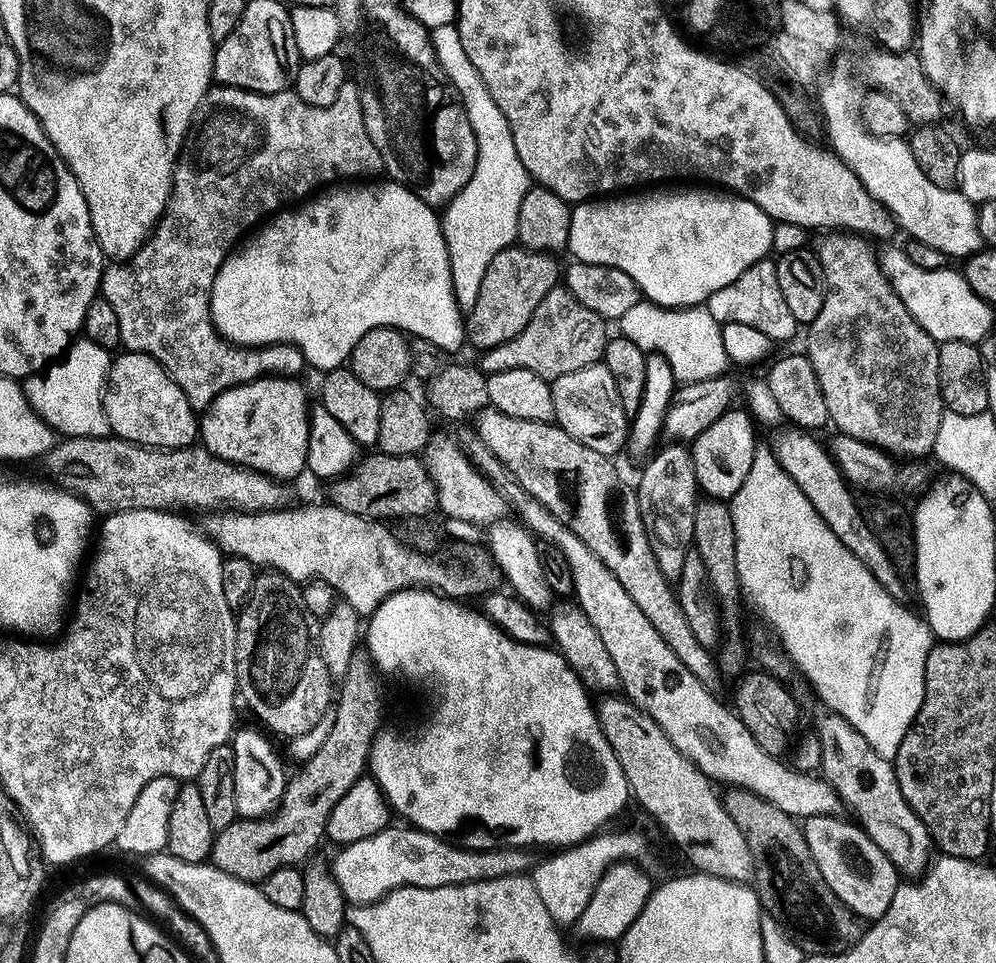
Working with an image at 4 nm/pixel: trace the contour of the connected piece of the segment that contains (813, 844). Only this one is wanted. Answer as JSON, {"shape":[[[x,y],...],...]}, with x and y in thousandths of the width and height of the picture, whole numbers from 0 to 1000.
{"shape":[[[833,846],[808,848],[805,859],[811,888],[821,899],[826,919],[864,954],[877,955],[888,949],[897,936],[904,908],[899,894],[885,883],[862,856],[847,850]]]}

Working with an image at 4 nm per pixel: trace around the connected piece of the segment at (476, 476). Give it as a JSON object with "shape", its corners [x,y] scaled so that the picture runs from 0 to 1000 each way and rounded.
{"shape":[[[431,452],[424,477],[438,506],[441,531],[452,539],[463,539],[481,546],[493,546],[511,535],[512,524],[505,510],[491,498],[473,478],[461,460],[450,453]]]}

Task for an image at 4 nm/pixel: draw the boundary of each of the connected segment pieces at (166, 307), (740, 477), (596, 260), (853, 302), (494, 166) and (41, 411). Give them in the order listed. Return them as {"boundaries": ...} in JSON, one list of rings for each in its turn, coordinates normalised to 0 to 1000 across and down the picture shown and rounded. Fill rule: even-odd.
{"boundaries":[[[[346,85],[336,106],[326,112],[311,110],[300,102],[273,106],[271,102],[259,102],[259,96],[241,98],[241,91],[224,89],[210,90],[205,102],[211,102],[213,106],[217,104],[223,108],[231,108],[231,110],[245,110],[257,123],[265,127],[265,131],[269,133],[269,147],[265,156],[255,164],[255,166],[265,166],[265,168],[251,168],[251,174],[247,174],[245,181],[241,179],[241,183],[233,187],[229,185],[229,187],[217,189],[213,187],[213,181],[195,179],[195,170],[188,164],[197,166],[199,162],[193,162],[195,158],[186,157],[180,163],[183,172],[177,172],[179,181],[173,181],[173,185],[179,185],[179,193],[173,193],[173,200],[165,216],[165,222],[154,237],[152,245],[133,265],[132,270],[112,272],[105,277],[100,288],[99,302],[99,306],[114,320],[114,325],[118,328],[118,337],[121,343],[120,357],[130,366],[142,366],[157,373],[187,409],[195,426],[208,424],[219,409],[240,399],[250,399],[265,390],[297,393],[302,389],[301,385],[306,385],[307,379],[303,363],[295,360],[294,357],[242,359],[226,353],[213,337],[213,323],[211,322],[213,294],[223,272],[229,263],[234,261],[238,250],[254,235],[260,234],[270,222],[276,222],[295,210],[295,187],[291,189],[287,179],[291,174],[295,177],[297,156],[299,156],[299,187],[303,189],[305,205],[334,189],[377,184],[373,182],[378,178],[381,180],[386,172],[376,147],[371,147],[371,139],[367,139],[361,93],[356,86]],[[191,179],[197,181],[197,189],[191,187]]],[[[739,427],[727,428],[725,434],[713,442],[713,447],[705,447],[703,454],[693,461],[700,508],[716,519],[731,521],[737,513],[741,513],[745,501],[749,501],[749,492],[753,492],[761,464],[759,449],[755,445],[756,433],[750,427]]],[[[649,197],[645,201],[634,200],[614,204],[605,208],[583,209],[574,216],[574,229],[572,231],[572,247],[570,248],[569,261],[575,262],[577,269],[584,273],[592,273],[594,276],[608,276],[621,281],[632,289],[632,292],[639,297],[642,304],[656,316],[668,320],[698,319],[708,315],[713,305],[727,300],[733,295],[740,294],[752,276],[757,275],[760,271],[768,269],[771,260],[777,255],[777,231],[768,220],[758,214],[747,205],[739,205],[731,199],[723,197],[689,197],[687,199],[659,199],[663,197]]],[[[831,241],[826,245],[828,246],[822,251],[821,255],[819,254],[819,263],[826,278],[828,312],[825,322],[821,324],[820,330],[815,332],[813,340],[810,342],[810,345],[812,345],[809,369],[817,380],[817,388],[821,388],[821,401],[825,401],[825,413],[829,413],[831,435],[836,441],[839,439],[838,448],[840,450],[853,455],[861,455],[870,461],[877,461],[879,465],[886,465],[897,475],[912,474],[908,476],[924,476],[920,474],[928,474],[930,471],[932,474],[937,468],[943,439],[946,438],[950,427],[948,414],[944,408],[944,398],[942,397],[942,363],[944,362],[944,357],[934,351],[934,347],[930,347],[926,343],[926,339],[918,332],[914,324],[910,322],[910,318],[906,317],[905,310],[898,305],[896,295],[889,289],[889,285],[885,280],[883,265],[873,255],[874,250],[872,248],[856,241]]],[[[457,24],[440,27],[433,30],[432,36],[434,47],[438,50],[438,59],[442,62],[442,71],[457,89],[478,140],[476,181],[444,220],[456,305],[463,321],[469,322],[476,318],[480,301],[484,301],[484,289],[488,286],[488,276],[492,276],[492,268],[517,252],[520,222],[524,206],[532,194],[532,184],[524,172],[524,164],[520,164],[520,156],[516,156],[514,136],[504,114],[500,114],[476,64],[472,64],[468,52],[464,50],[461,28]]],[[[77,351],[68,364],[53,374],[43,386],[27,391],[22,402],[32,425],[61,454],[106,453],[110,448],[104,432],[103,411],[112,376],[109,362],[96,354]]]]}

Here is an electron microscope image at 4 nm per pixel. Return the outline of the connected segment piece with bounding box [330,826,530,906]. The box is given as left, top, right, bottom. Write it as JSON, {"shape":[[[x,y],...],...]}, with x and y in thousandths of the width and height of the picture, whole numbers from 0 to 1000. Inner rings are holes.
{"shape":[[[397,858],[385,860],[380,866],[363,870],[363,874],[346,876],[338,884],[341,886],[338,887],[337,894],[331,897],[331,904],[350,940],[373,939],[377,935],[382,935],[395,926],[397,922],[443,922],[453,918],[471,918],[505,910],[521,910],[529,907],[532,901],[531,886],[524,881],[501,879],[502,881],[494,881],[491,885],[477,885],[474,881],[461,881],[460,877],[453,876],[453,871],[425,864],[423,860],[402,859],[406,860]]]}

